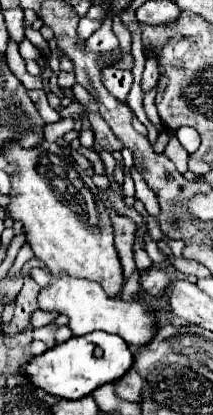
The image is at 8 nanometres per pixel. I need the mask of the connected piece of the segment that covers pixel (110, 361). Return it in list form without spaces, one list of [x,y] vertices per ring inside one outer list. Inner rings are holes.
[[[95,331],[83,337],[71,337],[65,343],[55,345],[53,349],[47,349],[43,355],[33,357],[27,365],[23,365],[23,375],[33,383],[35,387],[45,389],[47,393],[59,397],[59,399],[79,399],[95,391],[97,387],[117,381],[123,377],[133,363],[133,355],[129,351],[129,345],[117,337],[103,331]]]

